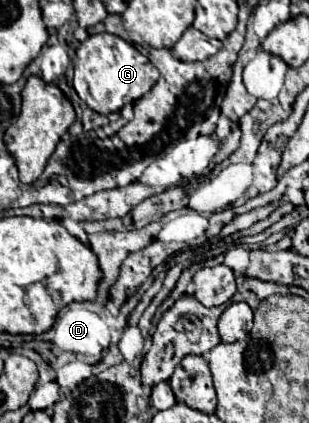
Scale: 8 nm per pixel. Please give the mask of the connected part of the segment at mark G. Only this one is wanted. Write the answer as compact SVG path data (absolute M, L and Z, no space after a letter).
M102 32L90 36L76 50L73 59L74 76L72 85L78 96L89 108L100 114L118 112L124 104L132 104L142 98L160 78L158 68L142 56L132 44L120 36Z

